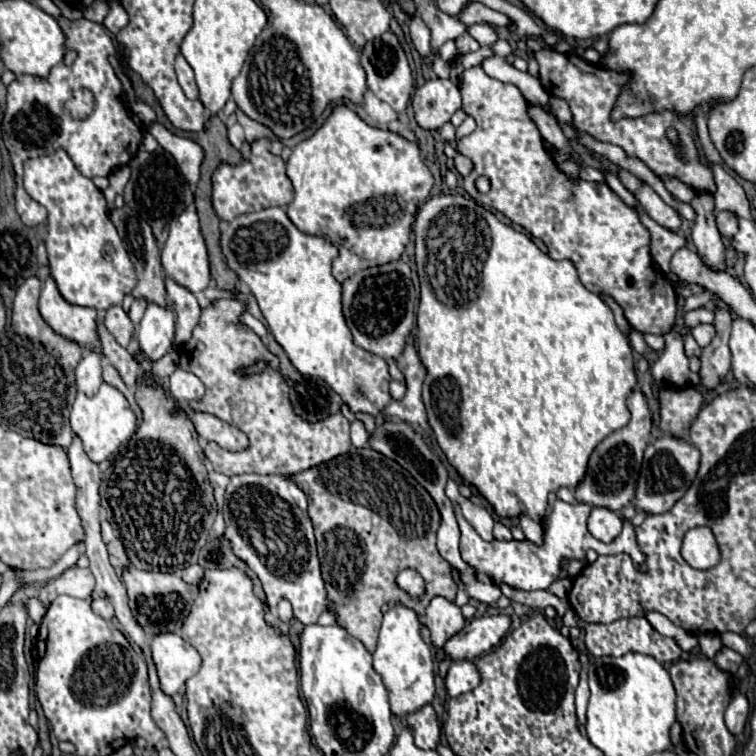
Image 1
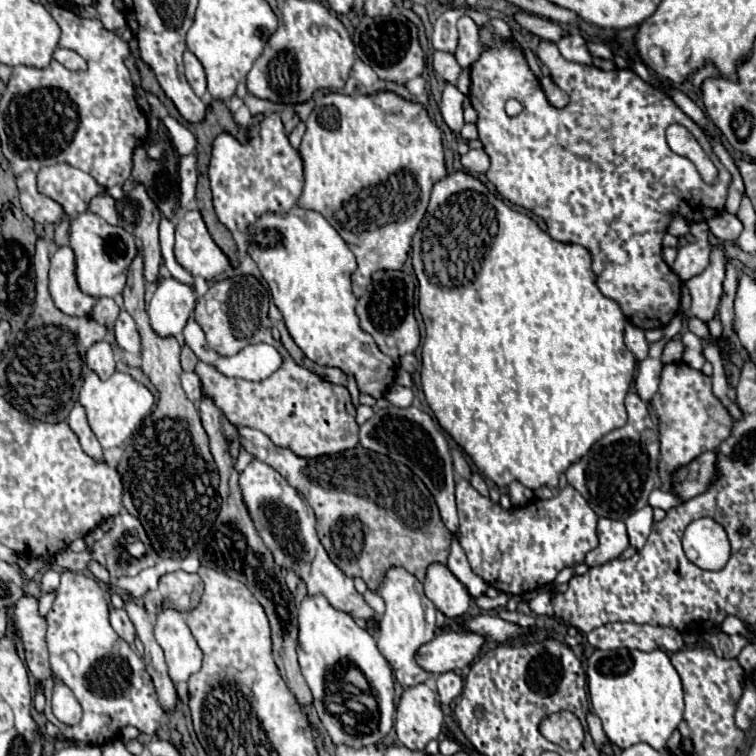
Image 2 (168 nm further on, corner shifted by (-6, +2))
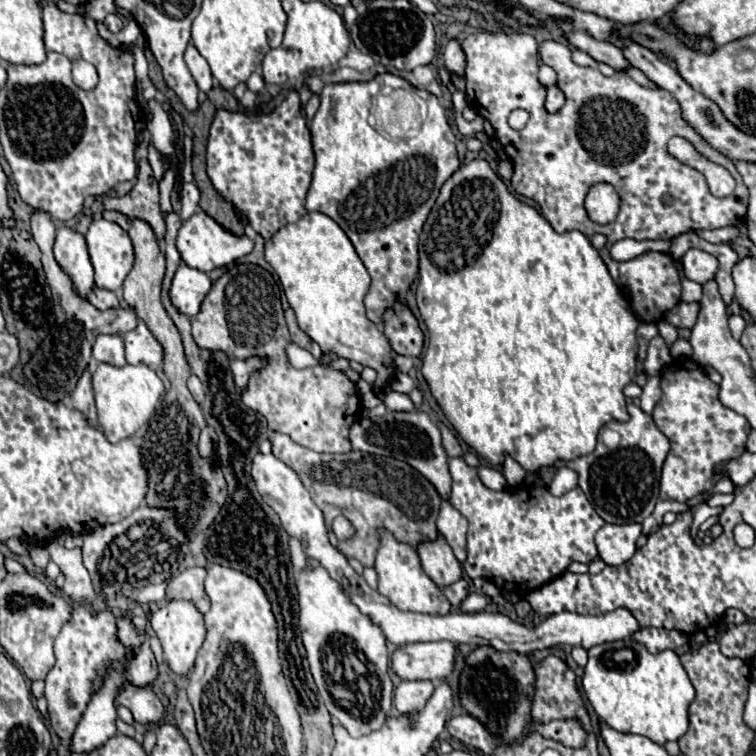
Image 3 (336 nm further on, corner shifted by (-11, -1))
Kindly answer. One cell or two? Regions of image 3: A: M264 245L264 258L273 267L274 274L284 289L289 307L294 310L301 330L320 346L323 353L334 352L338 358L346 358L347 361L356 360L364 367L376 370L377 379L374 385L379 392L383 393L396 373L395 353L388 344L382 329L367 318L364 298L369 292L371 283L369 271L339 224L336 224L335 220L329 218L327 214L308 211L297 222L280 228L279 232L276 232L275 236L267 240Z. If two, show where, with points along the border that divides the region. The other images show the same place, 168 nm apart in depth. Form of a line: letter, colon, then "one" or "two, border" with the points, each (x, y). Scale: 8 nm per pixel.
A: one

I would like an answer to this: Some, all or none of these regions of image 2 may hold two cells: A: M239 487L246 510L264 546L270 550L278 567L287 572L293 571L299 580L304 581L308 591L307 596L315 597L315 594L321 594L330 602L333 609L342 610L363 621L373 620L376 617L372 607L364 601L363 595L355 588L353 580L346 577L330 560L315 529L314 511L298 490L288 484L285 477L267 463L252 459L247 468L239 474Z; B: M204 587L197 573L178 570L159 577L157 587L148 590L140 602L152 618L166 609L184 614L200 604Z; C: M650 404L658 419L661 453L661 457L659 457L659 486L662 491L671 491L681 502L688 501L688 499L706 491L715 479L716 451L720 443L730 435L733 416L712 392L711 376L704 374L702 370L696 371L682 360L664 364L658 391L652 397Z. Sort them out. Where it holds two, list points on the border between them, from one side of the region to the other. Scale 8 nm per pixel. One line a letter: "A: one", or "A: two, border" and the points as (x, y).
A: one
B: one
C: two, border (715, 452), (713, 450), (706, 450), (679, 466), (671, 474), (670, 490)

